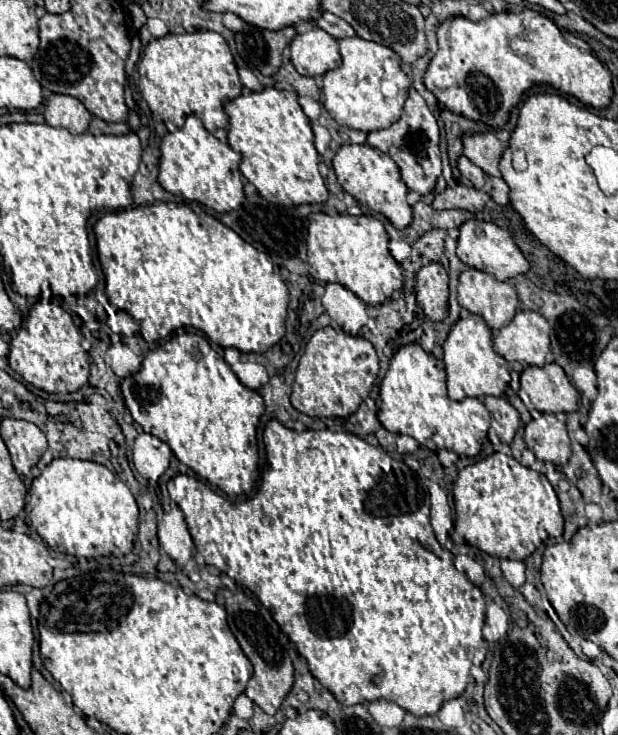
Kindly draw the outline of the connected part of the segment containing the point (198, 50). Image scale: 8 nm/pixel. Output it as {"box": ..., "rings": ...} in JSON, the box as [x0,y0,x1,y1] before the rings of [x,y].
{"box":[138,30,242,134],"rings":[[[210,30],[194,34],[168,34],[152,40],[138,62],[138,73],[140,95],[148,102],[152,114],[178,128],[190,114],[198,116],[204,128],[212,134],[218,128],[226,128],[228,114],[224,112],[224,102],[242,94],[242,82],[230,48],[220,34]]]}

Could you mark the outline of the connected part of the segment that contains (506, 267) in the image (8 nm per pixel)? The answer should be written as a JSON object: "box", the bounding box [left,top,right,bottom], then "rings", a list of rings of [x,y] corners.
{"box":[458,220,530,282],"rings":[[[468,220],[460,226],[460,236],[458,236],[458,258],[476,270],[482,270],[490,276],[494,276],[500,282],[506,282],[518,274],[526,274],[530,270],[528,260],[520,252],[520,248],[514,244],[512,236],[498,228],[494,222],[480,222],[480,220]]]}

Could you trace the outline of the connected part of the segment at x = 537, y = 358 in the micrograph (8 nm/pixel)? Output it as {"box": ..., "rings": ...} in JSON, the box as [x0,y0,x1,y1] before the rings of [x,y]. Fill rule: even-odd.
{"box":[494,310,550,366],"rings":[[[518,310],[514,320],[500,328],[496,338],[494,338],[494,350],[508,362],[520,362],[522,366],[544,366],[546,364],[546,354],[550,352],[550,324],[546,318],[538,312],[532,310]]]}

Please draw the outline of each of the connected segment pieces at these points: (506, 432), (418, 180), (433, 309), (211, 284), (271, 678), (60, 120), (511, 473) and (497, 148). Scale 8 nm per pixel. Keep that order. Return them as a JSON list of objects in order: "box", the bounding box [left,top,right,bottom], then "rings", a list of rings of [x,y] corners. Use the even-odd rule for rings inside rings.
[{"box":[484,396,520,444],"rings":[[[486,396],[484,404],[488,412],[492,414],[492,428],[498,434],[501,442],[510,444],[518,426],[520,426],[520,414],[516,408],[506,400],[506,398],[496,398],[496,396]]]},{"box":[368,86,442,196],"rings":[[[414,86],[408,90],[408,100],[406,100],[406,110],[402,114],[402,118],[398,122],[394,122],[390,128],[384,130],[376,130],[368,134],[368,144],[374,146],[376,150],[388,154],[400,168],[402,172],[402,180],[406,182],[406,186],[424,196],[428,192],[434,190],[436,180],[442,174],[442,158],[440,158],[440,128],[436,118],[432,116],[432,112],[428,110],[424,98],[414,90]],[[416,134],[416,150],[410,144],[410,136]]]},{"box":[416,264,448,322],"rings":[[[428,264],[416,274],[416,304],[432,322],[448,316],[448,274],[442,264]]]},{"box":[94,202,288,354],"rings":[[[154,202],[153,204],[140,205],[136,208],[126,208],[126,210],[116,210],[104,214],[96,224],[94,224],[94,234],[96,234],[96,248],[98,248],[98,260],[102,264],[102,272],[106,278],[106,296],[110,304],[116,308],[128,312],[134,320],[140,324],[140,335],[148,343],[153,343],[161,339],[170,337],[179,328],[196,328],[204,332],[211,342],[216,342],[222,348],[238,348],[240,352],[256,352],[262,354],[270,346],[274,346],[282,336],[284,336],[284,322],[286,322],[286,308],[288,308],[288,288],[286,282],[281,278],[280,268],[270,260],[266,252],[258,252],[254,246],[244,242],[232,228],[224,226],[218,218],[208,216],[206,212],[196,212],[190,204],[174,204],[174,202]]]},{"box":[216,588,294,714],"rings":[[[222,588],[216,592],[216,602],[226,608],[228,626],[230,626],[232,634],[236,636],[240,648],[244,650],[244,654],[248,656],[248,660],[254,666],[252,678],[248,680],[248,686],[246,686],[246,696],[254,704],[258,704],[266,714],[276,714],[278,706],[282,704],[282,700],[286,698],[286,694],[290,692],[290,688],[294,684],[294,668],[292,668],[290,656],[278,640],[280,630],[274,630],[266,624],[256,602],[250,596],[246,596],[242,590],[232,592],[228,588]]]},{"box":[44,94,92,134],"rings":[[[54,94],[46,102],[44,118],[46,124],[54,128],[66,128],[72,134],[84,134],[88,130],[92,114],[84,108],[80,100],[64,94]]]},{"box":[452,454,564,560],"rings":[[[492,454],[460,470],[452,488],[454,494],[454,534],[496,558],[524,560],[536,550],[536,542],[560,538],[564,518],[559,500],[548,478],[522,466],[512,456]]]},{"box":[464,130,510,176],"rings":[[[498,130],[488,134],[468,134],[464,136],[464,156],[482,168],[490,176],[502,176],[498,170],[502,152],[510,144],[510,132]]]}]

